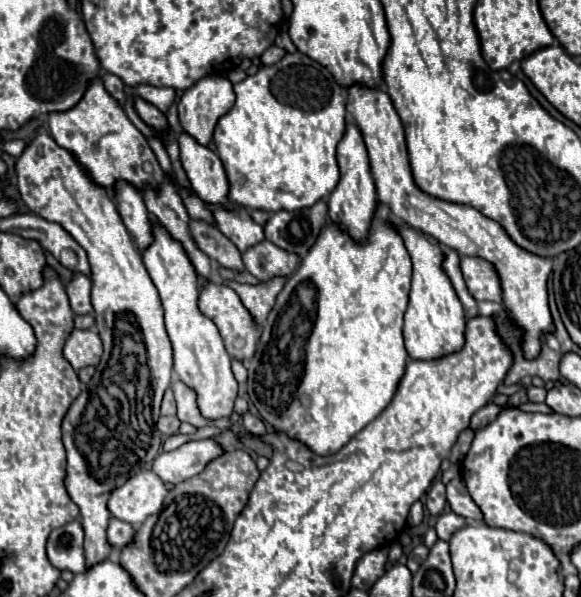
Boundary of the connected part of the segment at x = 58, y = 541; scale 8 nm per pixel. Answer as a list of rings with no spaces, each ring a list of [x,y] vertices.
[[[78,520],[68,522],[66,526],[56,528],[48,538],[48,560],[58,570],[70,570],[72,574],[80,574],[86,570],[84,562],[84,532]]]

